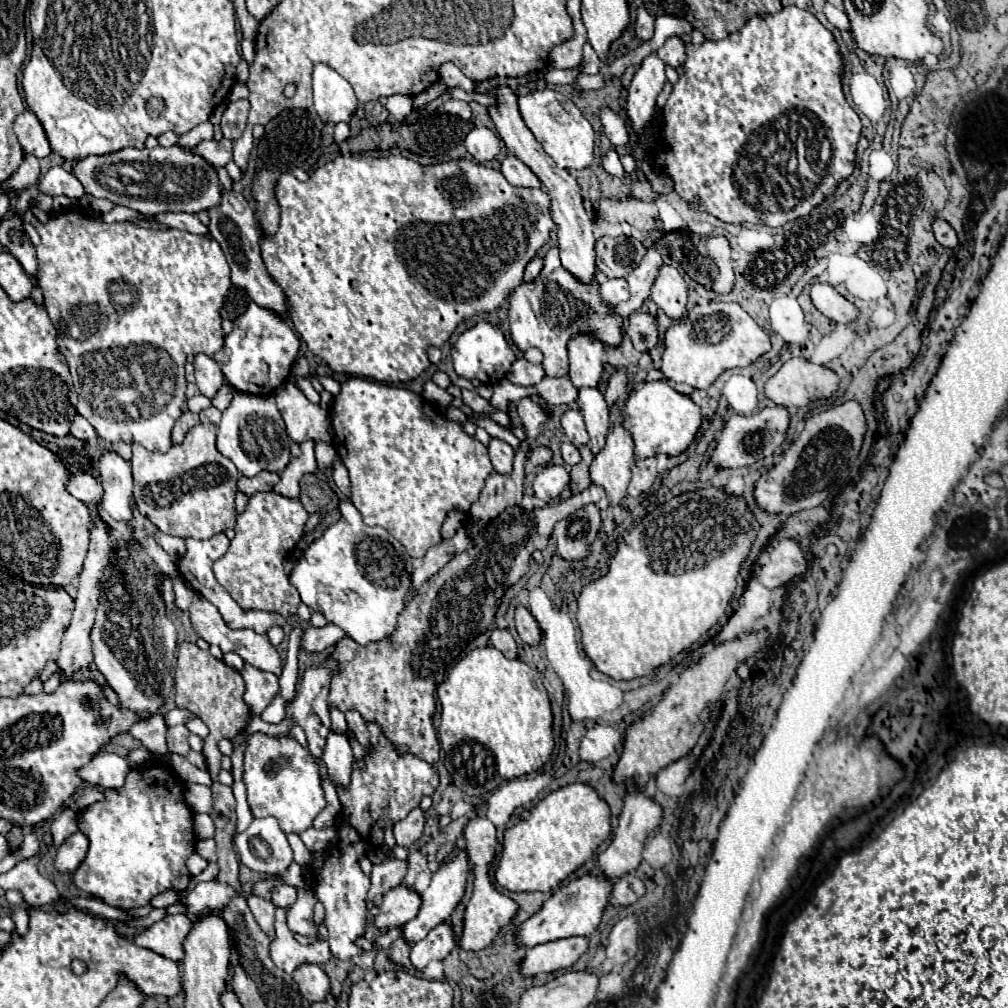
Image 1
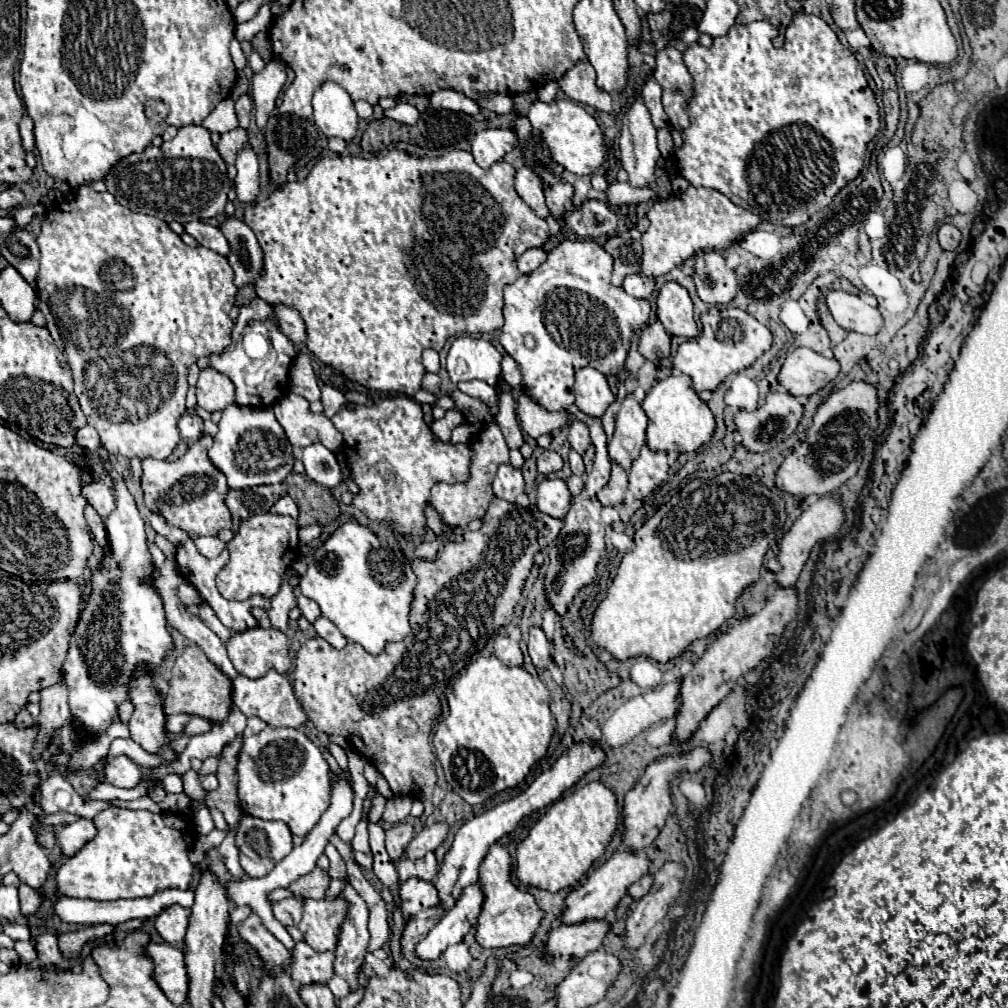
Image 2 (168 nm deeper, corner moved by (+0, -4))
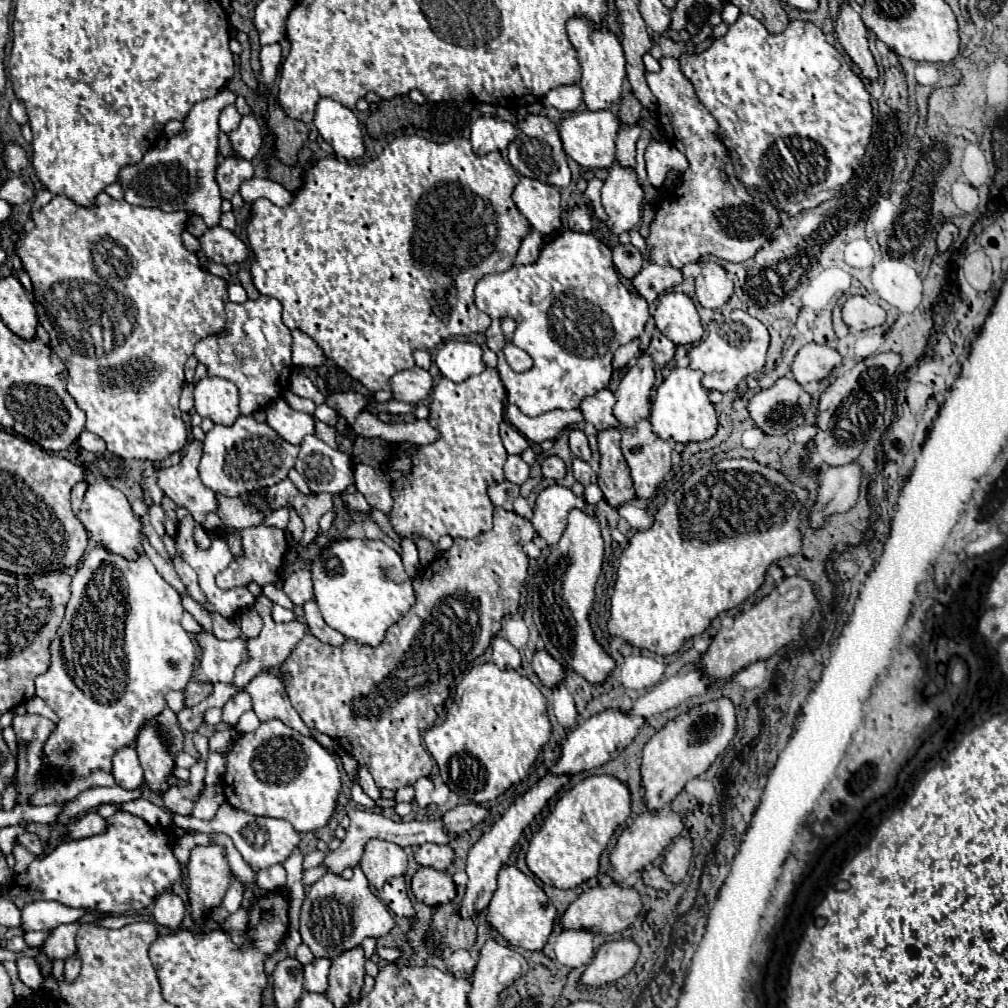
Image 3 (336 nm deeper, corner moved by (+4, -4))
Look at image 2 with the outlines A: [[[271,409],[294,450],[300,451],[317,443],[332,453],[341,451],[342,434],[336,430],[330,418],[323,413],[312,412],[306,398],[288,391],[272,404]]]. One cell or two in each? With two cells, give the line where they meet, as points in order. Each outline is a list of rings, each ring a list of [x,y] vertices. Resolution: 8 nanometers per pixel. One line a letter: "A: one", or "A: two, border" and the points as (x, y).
A: one

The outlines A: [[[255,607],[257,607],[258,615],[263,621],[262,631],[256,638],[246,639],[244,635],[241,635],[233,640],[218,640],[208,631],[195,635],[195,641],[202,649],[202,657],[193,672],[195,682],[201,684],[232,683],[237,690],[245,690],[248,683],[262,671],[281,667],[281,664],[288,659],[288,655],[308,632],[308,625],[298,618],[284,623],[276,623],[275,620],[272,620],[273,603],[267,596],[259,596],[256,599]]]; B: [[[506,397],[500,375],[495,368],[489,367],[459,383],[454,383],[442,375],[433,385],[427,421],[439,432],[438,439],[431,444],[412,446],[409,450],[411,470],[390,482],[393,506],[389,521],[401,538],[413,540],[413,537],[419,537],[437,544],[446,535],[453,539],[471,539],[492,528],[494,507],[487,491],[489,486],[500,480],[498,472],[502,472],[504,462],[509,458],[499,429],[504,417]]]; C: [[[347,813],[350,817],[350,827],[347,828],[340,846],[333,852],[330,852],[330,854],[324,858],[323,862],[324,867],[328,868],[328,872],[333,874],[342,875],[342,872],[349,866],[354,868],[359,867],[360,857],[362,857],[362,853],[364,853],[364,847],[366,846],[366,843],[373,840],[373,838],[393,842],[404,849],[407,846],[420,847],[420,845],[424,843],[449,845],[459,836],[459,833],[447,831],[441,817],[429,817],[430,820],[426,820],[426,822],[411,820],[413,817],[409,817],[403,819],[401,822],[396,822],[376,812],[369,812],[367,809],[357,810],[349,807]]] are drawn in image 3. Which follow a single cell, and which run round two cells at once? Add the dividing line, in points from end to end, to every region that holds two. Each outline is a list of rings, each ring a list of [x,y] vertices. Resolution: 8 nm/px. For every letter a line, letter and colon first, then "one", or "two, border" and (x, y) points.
A: two, border (247, 639), (248, 659), (234, 671), (232, 682)
B: one
C: one

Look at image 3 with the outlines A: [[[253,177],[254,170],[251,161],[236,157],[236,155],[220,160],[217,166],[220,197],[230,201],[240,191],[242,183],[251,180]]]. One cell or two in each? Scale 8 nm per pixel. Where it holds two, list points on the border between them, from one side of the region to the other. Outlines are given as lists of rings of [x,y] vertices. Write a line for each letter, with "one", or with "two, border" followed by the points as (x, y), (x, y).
A: one

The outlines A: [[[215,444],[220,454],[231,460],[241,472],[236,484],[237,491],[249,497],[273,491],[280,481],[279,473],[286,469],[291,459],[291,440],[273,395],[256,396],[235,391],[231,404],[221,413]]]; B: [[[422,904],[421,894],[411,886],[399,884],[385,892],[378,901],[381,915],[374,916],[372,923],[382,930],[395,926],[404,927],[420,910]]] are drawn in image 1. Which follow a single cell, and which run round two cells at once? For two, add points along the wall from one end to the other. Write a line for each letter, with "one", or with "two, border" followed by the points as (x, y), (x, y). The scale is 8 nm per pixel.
A: two, border (278, 473), (264, 470), (251, 477), (240, 475)
B: one

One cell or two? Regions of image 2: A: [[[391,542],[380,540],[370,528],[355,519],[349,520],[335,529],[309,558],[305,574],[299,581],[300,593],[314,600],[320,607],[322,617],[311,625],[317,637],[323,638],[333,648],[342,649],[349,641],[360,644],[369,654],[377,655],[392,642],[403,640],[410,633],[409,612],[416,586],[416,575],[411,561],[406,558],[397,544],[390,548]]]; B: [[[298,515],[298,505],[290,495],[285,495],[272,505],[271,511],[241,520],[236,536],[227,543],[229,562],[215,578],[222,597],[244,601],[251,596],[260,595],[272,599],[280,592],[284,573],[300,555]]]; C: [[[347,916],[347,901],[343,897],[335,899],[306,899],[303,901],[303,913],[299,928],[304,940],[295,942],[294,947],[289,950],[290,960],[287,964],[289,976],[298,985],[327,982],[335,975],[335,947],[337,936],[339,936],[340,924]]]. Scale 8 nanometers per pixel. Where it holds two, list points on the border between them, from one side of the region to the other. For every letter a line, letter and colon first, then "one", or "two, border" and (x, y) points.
A: two, border (322, 617), (325, 617), (348, 641)
B: two, border (270, 511), (291, 515), (296, 519)
C: two, border (303, 941), (317, 951), (334, 951)

